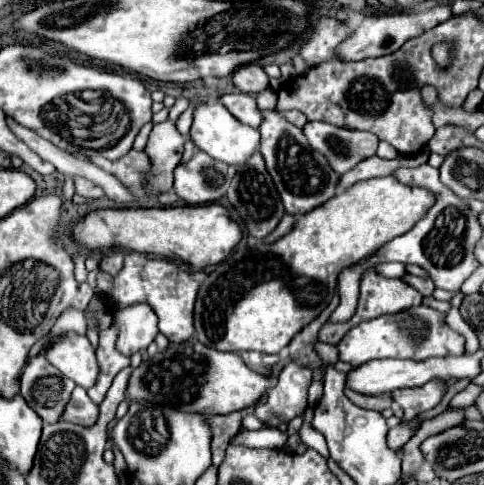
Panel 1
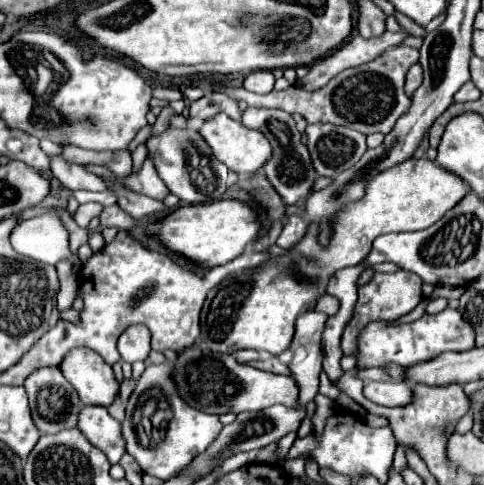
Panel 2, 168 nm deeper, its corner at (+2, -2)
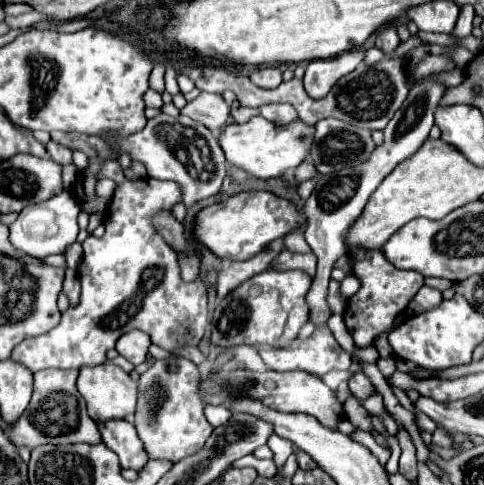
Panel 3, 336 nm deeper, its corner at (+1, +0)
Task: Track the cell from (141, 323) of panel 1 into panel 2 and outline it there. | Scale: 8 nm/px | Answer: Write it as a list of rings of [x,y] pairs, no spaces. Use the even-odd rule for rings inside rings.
[[[130,326],[118,338],[118,352],[124,362],[146,360],[150,354],[150,330],[146,326]]]

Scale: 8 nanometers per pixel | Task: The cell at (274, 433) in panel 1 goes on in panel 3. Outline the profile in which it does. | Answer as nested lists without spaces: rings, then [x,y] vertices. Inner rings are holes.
[[[187,358],[157,360],[145,374],[141,374],[137,410],[133,414],[133,426],[143,440],[145,452],[151,460],[177,462],[205,444],[213,426],[207,422],[199,396],[199,368]]]

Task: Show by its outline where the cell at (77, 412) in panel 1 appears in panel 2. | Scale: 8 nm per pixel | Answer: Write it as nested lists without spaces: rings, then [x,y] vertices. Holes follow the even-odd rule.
[[[84,406],[78,420],[80,432],[100,448],[110,464],[118,464],[126,454],[126,442],[122,436],[122,424],[108,414],[102,406]]]

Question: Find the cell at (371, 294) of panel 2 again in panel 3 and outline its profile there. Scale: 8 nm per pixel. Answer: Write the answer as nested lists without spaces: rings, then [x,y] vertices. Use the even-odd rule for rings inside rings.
[[[351,250],[349,256],[353,258],[353,274],[361,280],[361,288],[355,296],[349,298],[343,320],[355,340],[355,346],[365,348],[375,340],[375,336],[387,332],[393,320],[409,306],[409,302],[423,286],[423,276],[419,272],[395,268],[385,260],[381,250]]]

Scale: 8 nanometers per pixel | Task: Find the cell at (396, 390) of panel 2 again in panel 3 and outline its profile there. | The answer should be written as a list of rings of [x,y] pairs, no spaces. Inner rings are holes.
[[[357,372],[349,378],[349,390],[359,400],[367,400],[369,396],[375,394],[375,386],[369,382],[369,378],[363,372]]]

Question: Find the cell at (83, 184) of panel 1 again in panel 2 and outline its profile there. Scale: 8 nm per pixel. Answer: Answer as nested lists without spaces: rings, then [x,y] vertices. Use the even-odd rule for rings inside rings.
[[[52,156],[50,158],[50,170],[62,182],[62,186],[66,186],[72,192],[74,190],[94,190],[94,192],[102,192],[106,188],[104,180],[100,180],[98,176],[86,172],[84,166],[68,164],[68,160],[64,160],[62,156]]]

